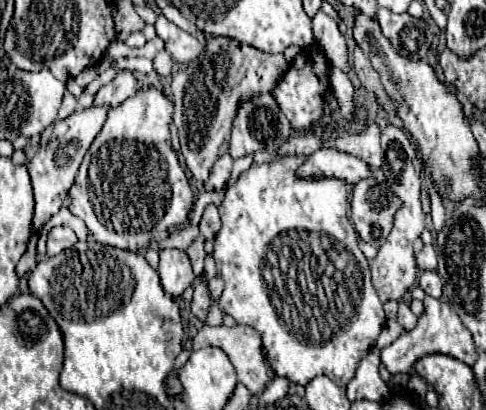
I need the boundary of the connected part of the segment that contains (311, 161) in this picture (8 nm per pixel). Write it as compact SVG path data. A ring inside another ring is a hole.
M319 149L299 169L301 177L339 177L345 183L357 183L373 177L373 169L359 157L337 149Z

